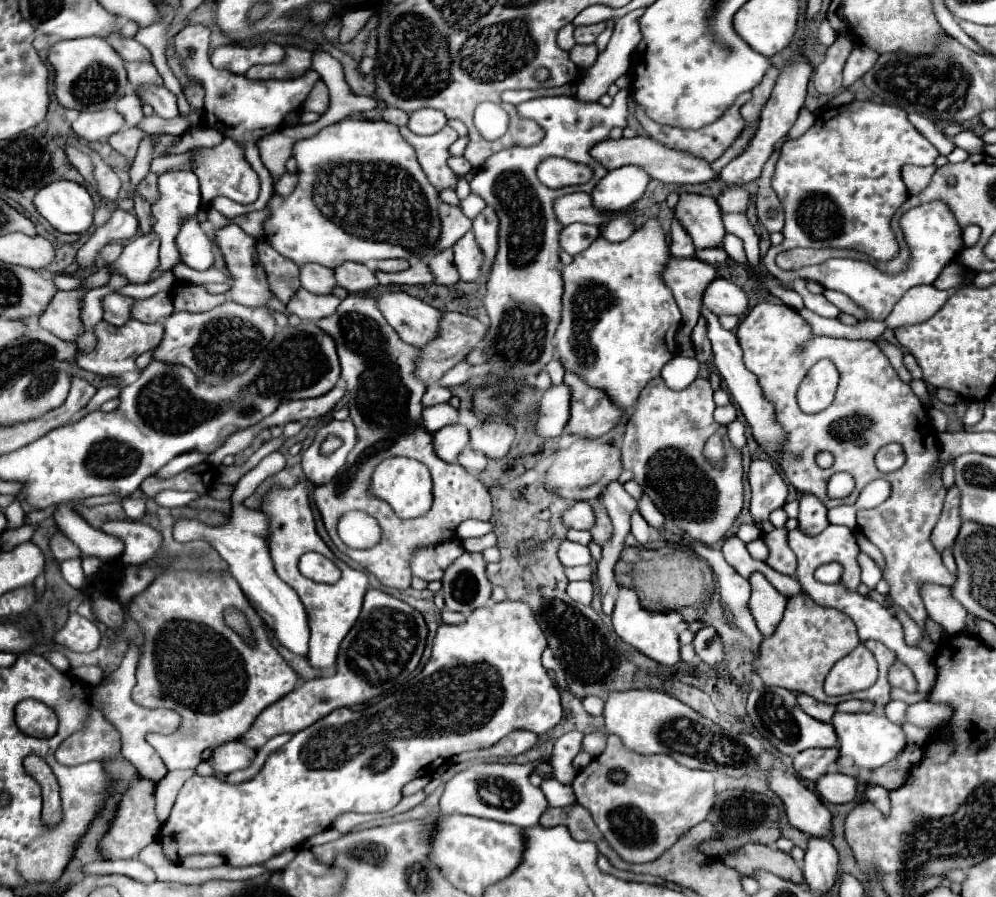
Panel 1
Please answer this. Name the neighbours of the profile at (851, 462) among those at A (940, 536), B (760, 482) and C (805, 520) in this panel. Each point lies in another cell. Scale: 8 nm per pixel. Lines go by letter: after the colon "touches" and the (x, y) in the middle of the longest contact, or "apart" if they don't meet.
A: touches (935, 525)
B: touches (782, 474)
C: touches (817, 498)

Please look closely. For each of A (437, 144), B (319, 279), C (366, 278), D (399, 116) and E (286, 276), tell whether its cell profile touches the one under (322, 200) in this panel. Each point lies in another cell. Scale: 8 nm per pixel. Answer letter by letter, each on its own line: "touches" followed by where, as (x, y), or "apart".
A: touches (417, 161)
B: touches (316, 263)
C: touches (350, 260)
D: touches (390, 122)
E: touches (279, 253)

